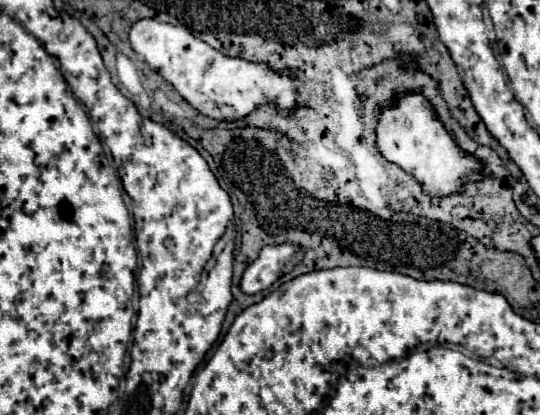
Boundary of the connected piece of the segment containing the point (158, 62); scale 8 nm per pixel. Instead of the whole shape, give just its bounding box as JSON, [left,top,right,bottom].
[129,19,303,121]

